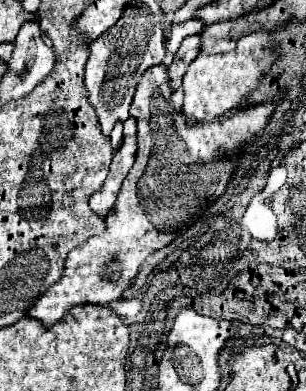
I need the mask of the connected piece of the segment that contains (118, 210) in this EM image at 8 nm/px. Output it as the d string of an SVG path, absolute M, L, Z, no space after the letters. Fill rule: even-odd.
M197 17L171 25L167 51L179 51L169 69L165 65L147 69L139 81L135 99L131 103L131 117L137 121L137 159L121 185L113 209L105 219L107 233L103 239L97 237L81 243L73 249L73 253L67 255L65 275L27 309L27 317L51 327L75 305L109 305L111 301L123 299L123 289L131 287L145 257L167 247L177 231L205 215L205 209L227 191L233 173L225 161L237 157L245 143L263 137L265 127L279 103L277 97L273 97L269 103L251 105L247 111L243 109L235 113L235 117L201 125L199 129L189 129L185 125L185 115L173 107L171 87L181 87L181 77L185 75L191 61L199 55L201 37L197 33L203 29L205 23Z

